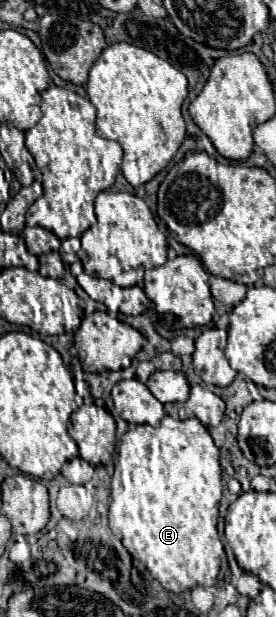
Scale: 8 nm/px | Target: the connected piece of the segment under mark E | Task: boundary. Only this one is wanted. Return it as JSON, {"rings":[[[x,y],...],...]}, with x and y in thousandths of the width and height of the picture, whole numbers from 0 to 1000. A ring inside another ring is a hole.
{"rings":[[[601,673],[580,692],[478,689],[435,712],[428,750],[406,770],[399,796],[399,854],[435,854],[442,883],[551,929],[551,935],[594,955],[659,961],[703,948],[761,951],[783,945],[812,903],[812,883],[783,861],[790,818],[804,809],[804,763],[790,724],[717,679],[652,682]]]}

